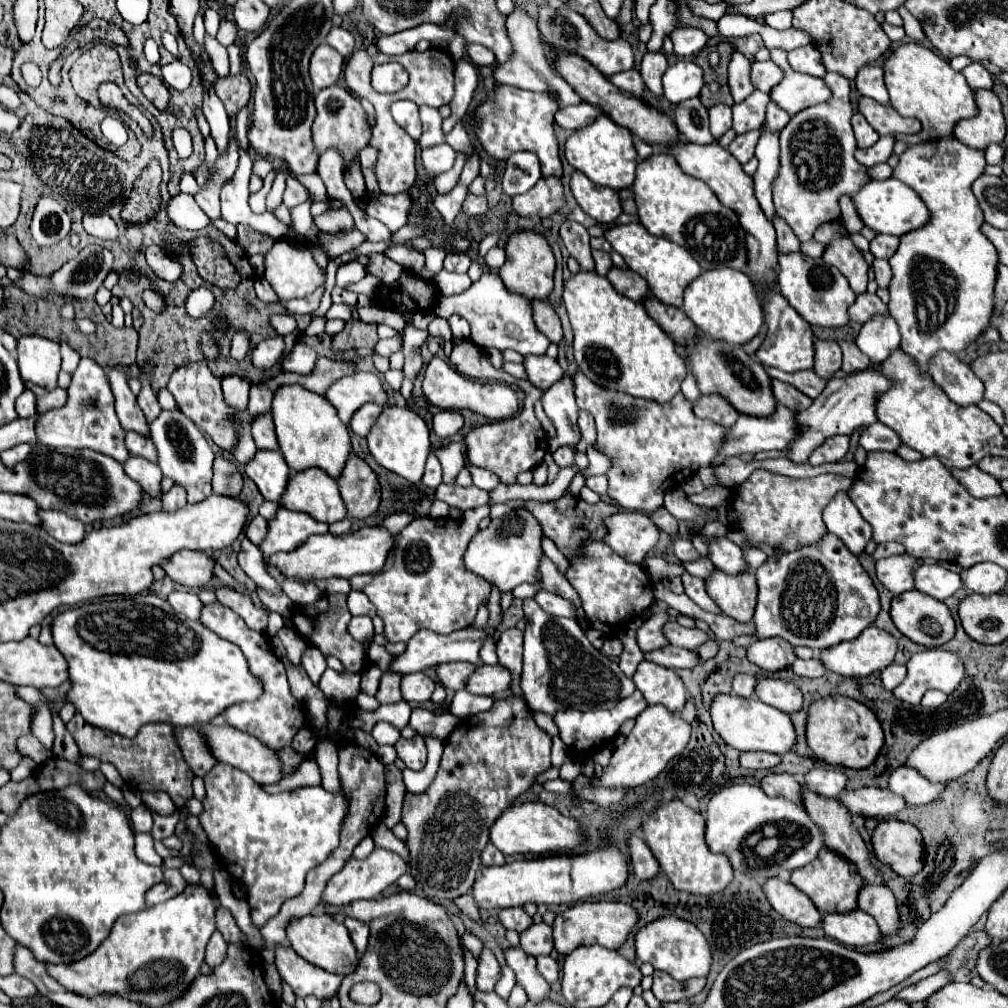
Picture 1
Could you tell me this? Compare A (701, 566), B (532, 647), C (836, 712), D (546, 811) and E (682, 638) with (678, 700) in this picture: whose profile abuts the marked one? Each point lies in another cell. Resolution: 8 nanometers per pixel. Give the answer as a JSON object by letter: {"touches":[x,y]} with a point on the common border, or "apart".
{"A":"apart","B":{"touches":[634,683]},"C":"apart","D":"apart","E":"apart"}

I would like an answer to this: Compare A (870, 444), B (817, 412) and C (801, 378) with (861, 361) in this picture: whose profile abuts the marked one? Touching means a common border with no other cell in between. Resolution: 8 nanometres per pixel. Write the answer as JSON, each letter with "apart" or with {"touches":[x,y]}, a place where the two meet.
{"A":"apart","B":{"touches":[861,369]},"C":"apart"}

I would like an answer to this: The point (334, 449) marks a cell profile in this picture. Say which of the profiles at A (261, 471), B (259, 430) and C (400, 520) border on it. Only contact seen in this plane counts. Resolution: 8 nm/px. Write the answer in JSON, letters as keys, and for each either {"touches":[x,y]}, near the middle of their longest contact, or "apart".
{"A":{"touches":[285,460]},"B":{"touches":[274,430]},"C":"apart"}

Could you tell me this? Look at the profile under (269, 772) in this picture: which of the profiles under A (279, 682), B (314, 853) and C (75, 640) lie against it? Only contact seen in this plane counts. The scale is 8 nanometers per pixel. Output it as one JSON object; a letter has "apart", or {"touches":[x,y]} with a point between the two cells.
{"A":{"touches":[253,736]},"B":{"touches":[240,770]},"C":{"touches":[204,725]}}

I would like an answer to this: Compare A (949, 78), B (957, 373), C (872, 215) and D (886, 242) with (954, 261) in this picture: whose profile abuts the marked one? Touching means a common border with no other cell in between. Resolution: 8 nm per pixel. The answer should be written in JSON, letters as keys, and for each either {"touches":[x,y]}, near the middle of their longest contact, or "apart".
{"A":{"touches":[930,140]},"B":{"touches":[935,357]},"C":{"touches":[922,201]},"D":{"touches":[896,250]}}

